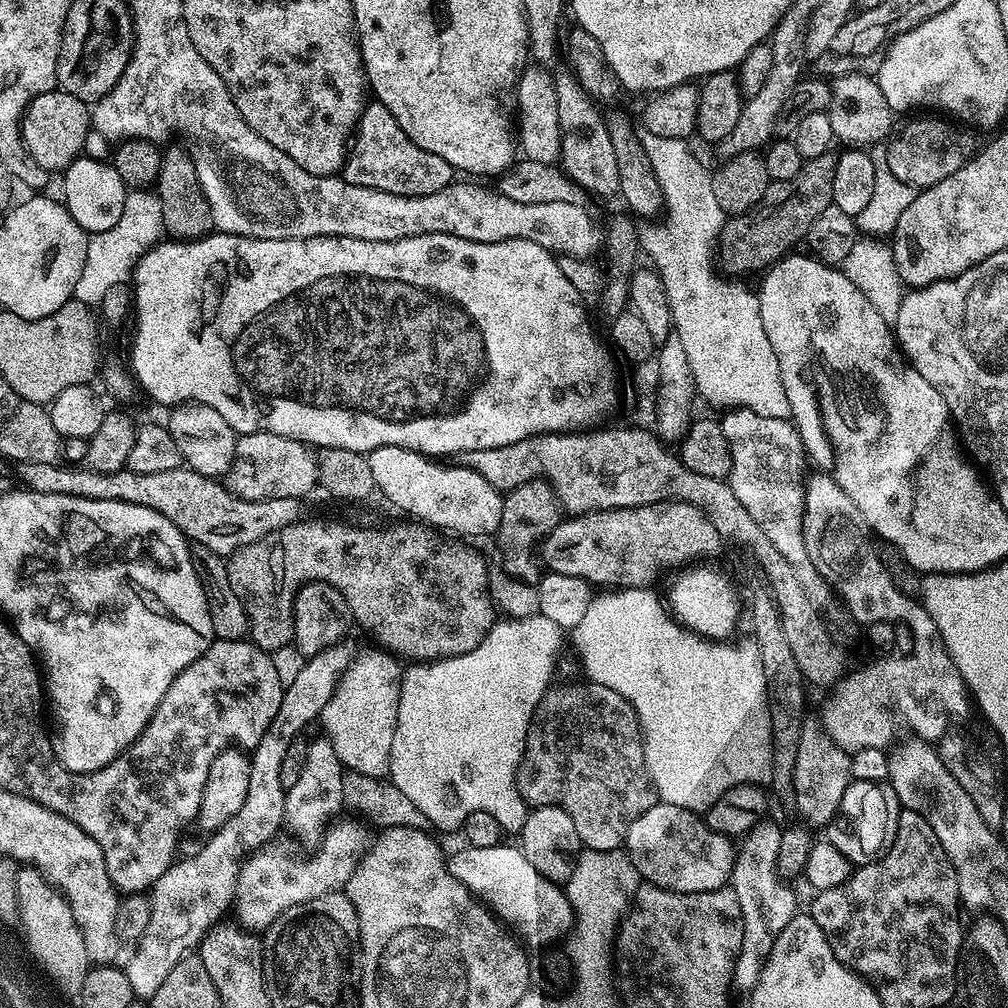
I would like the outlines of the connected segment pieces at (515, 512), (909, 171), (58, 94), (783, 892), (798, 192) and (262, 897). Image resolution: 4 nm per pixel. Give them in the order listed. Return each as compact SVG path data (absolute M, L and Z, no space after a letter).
M544 481L524 483L507 493L503 499L502 519L494 536L495 541L498 540L498 550L505 562L503 569L507 575L524 572L522 574L525 579L533 579L532 576L538 570L537 564L533 562L534 550L536 548L537 551L545 537L559 524L562 518L560 507L552 488Z
M936 119L940 120L912 120L901 126L900 133L898 128L895 135L887 141L891 173L899 181L919 190L942 182L942 178L950 178L954 170L962 170L962 166L966 166L966 162L972 159L978 148L978 144L972 141L972 136L968 133L971 131L947 119Z
M53 90L38 94L24 109L22 121L26 150L50 174L60 174L75 161L83 150L88 132L90 133L89 105L68 90Z
M765 818L744 833L736 848L736 861L732 867L730 887L734 890L738 898L738 906L742 910L744 937L736 959L735 983L739 987L741 984L744 990L750 990L756 985L778 934L786 930L786 922L790 922L798 915L796 900L788 889L791 887L780 879L776 866L783 833L784 828L781 825L776 825L771 818Z
M830 150L805 160L802 170L794 178L786 182L769 181L763 198L755 208L725 219L722 239L718 244L721 265L732 272L761 271L786 256L793 249L792 245L801 243L818 214L833 205L837 162L837 155Z
M337 819L327 829L314 852L317 853L309 860L291 856L282 845L269 842L255 849L241 863L234 897L234 920L239 927L245 932L263 934L286 910L319 896L341 891L347 885L350 874L356 869L357 861L370 842L370 835L366 830L368 828L359 819L342 819Z

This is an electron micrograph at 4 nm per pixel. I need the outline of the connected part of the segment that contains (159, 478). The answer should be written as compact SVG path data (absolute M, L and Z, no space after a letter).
M50 462L17 463L14 468L14 476L20 480L25 489L38 494L62 494L74 498L106 499L114 502L130 502L134 506L146 506L150 510L158 510L184 535L192 544L207 546L214 550L217 557L228 558L233 552L237 552L242 546L246 546L255 540L261 540L277 528L293 523L292 516L293 501L290 500L243 500L234 493L228 491L227 487L219 479L211 476L198 474L192 468L181 466L172 470L159 471L158 474L138 474L123 468L117 472L95 472L93 468L81 466L81 468L67 468L64 462L51 464Z

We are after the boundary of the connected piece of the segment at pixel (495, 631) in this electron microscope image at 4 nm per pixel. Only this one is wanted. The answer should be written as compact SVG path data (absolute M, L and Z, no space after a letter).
M541 614L500 618L492 625L492 628L486 634L486 638L482 638L482 642L478 646L474 646L474 650L470 650L461 656L451 656L448 660L416 662L403 669L400 678L398 718L394 730L394 742L390 750L388 776L392 784L402 790L402 793L406 794L407 798L410 798L410 801L418 806L418 810L426 816L429 825L433 829L459 829L466 822L466 818L470 818L470 814L485 812L486 814L494 814L494 818L498 818L498 822L503 826L505 833L520 834L522 832L523 824L529 816L530 809L518 794L516 769L520 767L520 758L524 755L524 740L528 736L528 727L532 721L534 710L554 680L552 671L556 668L556 655L560 652L560 635L562 635L562 629Z

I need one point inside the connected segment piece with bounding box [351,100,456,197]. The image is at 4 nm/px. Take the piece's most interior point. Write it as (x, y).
(391, 161)

